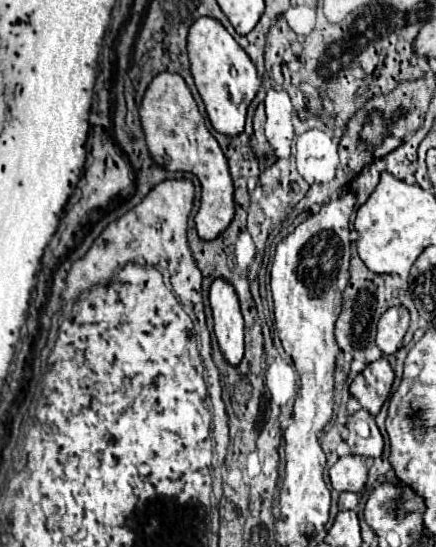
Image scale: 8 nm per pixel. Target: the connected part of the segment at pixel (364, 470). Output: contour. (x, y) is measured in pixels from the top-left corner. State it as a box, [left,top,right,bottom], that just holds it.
[330,455,368,493]

